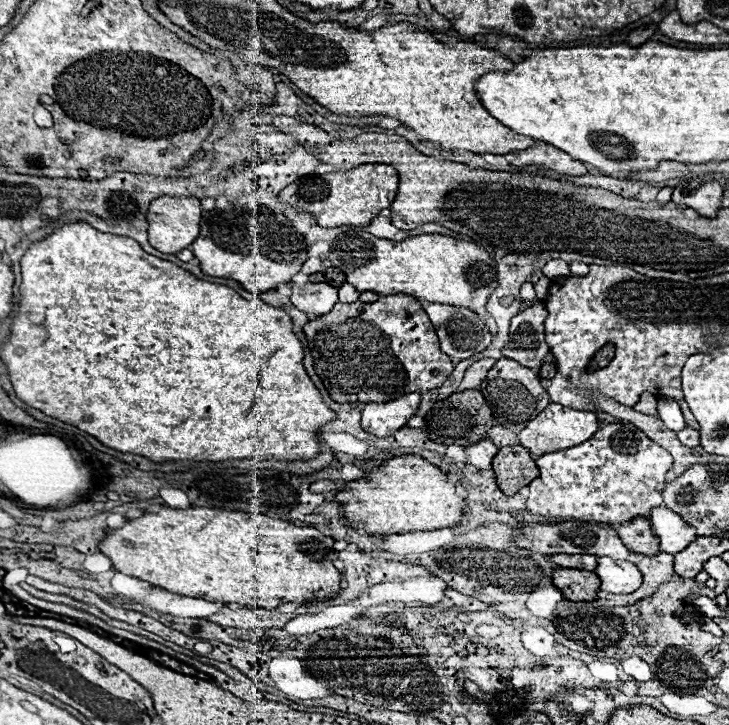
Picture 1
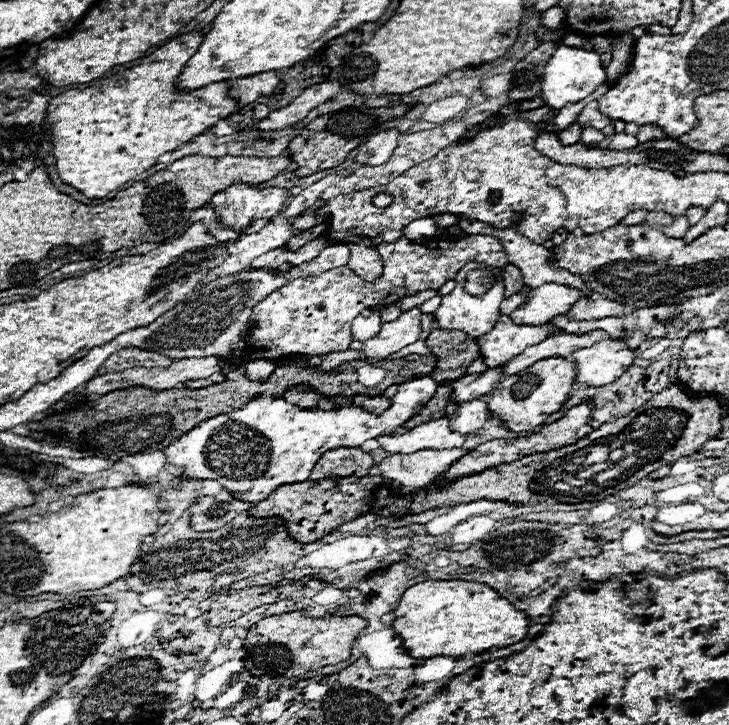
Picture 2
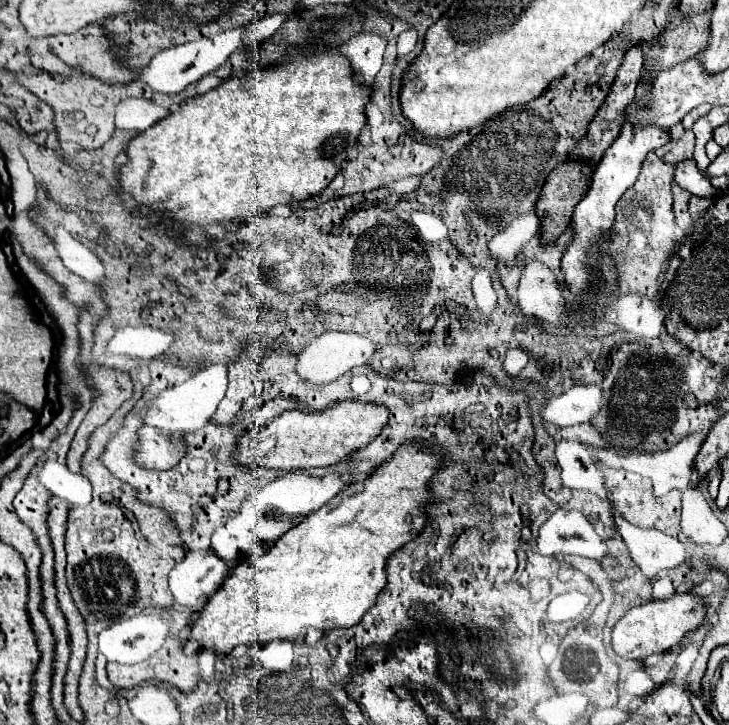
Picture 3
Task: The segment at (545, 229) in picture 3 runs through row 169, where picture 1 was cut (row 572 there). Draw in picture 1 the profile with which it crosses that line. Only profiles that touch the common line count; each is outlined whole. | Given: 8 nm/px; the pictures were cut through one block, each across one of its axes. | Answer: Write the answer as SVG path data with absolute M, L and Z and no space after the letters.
M556 568L552 574L554 586L564 594L564 598L574 602L592 602L598 598L600 580L594 572Z

